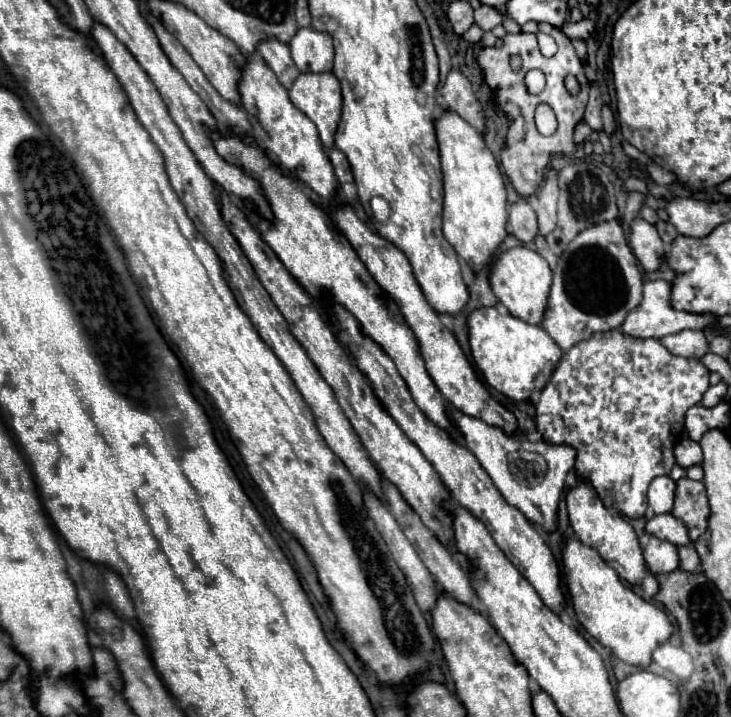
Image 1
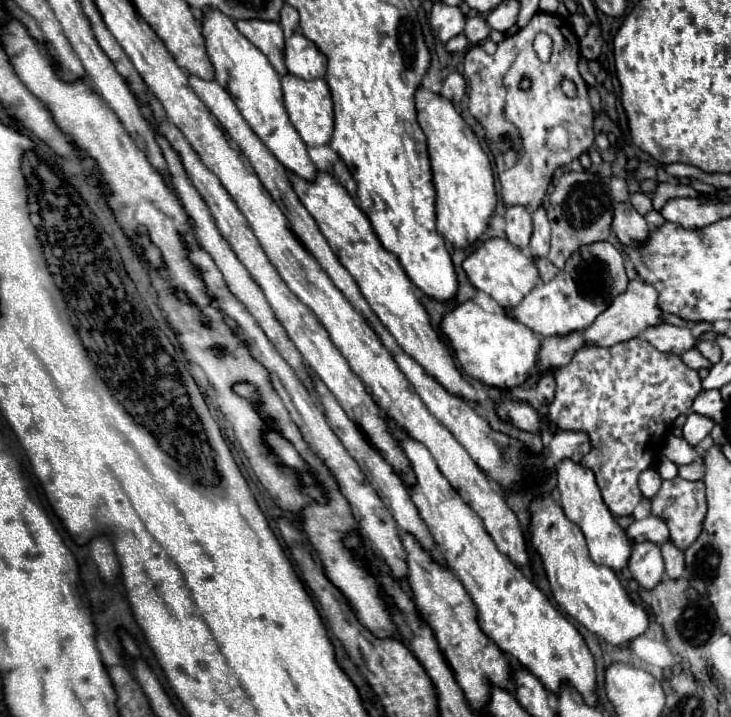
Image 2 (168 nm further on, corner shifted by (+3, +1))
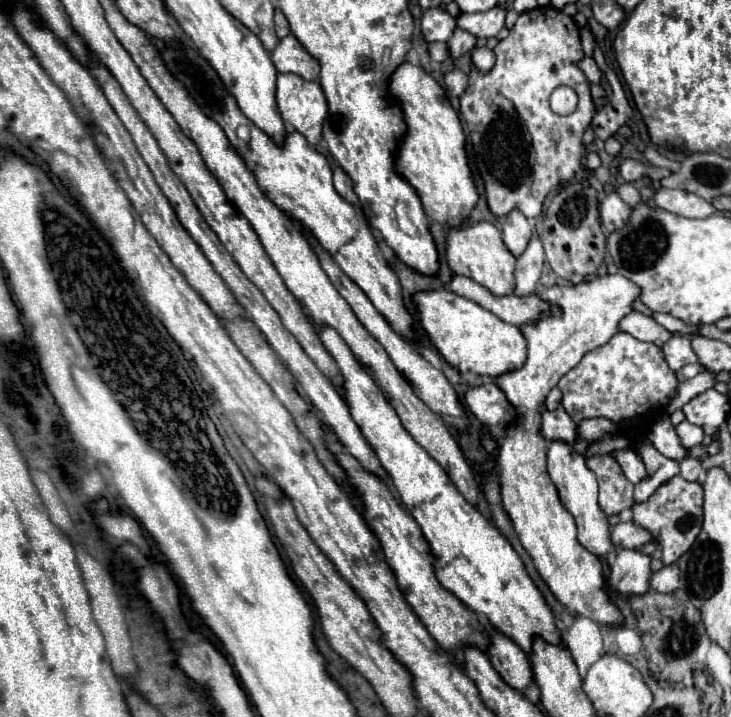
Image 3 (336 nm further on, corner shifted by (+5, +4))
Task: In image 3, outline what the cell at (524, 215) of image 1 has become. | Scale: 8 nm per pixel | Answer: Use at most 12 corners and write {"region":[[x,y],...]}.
{"region":[[520,211],[502,219],[502,241],[514,257],[534,235]]}

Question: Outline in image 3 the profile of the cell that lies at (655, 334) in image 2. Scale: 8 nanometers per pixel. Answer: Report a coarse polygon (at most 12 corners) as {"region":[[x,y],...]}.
{"region":[[628,313],[620,331],[662,347],[672,333],[642,313]]}

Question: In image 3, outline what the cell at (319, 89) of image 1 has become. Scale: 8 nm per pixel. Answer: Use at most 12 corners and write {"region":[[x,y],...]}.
{"region":[[280,73],[276,103],[310,145],[328,103],[316,81]]}

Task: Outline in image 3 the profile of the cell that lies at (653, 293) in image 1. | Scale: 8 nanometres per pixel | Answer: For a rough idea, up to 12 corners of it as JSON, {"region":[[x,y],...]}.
{"region":[[622,275],[538,285],[528,359],[496,383],[502,505],[554,597],[620,625],[602,563],[546,471],[546,395],[610,341],[640,289]]}

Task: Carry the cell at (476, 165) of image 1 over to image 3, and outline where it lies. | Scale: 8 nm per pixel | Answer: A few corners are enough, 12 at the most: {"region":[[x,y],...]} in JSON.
{"region":[[404,61],[388,79],[406,135],[394,167],[436,221],[478,191],[444,89]]}

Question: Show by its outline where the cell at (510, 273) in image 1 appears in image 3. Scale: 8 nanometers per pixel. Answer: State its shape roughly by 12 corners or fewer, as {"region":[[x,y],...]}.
{"region":[[488,221],[452,223],[446,261],[494,295],[512,293],[516,257]]}

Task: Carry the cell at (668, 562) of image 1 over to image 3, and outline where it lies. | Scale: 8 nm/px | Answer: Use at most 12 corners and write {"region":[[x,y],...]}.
{"region":[[622,549],[608,585],[622,597],[648,591],[650,557]]}

